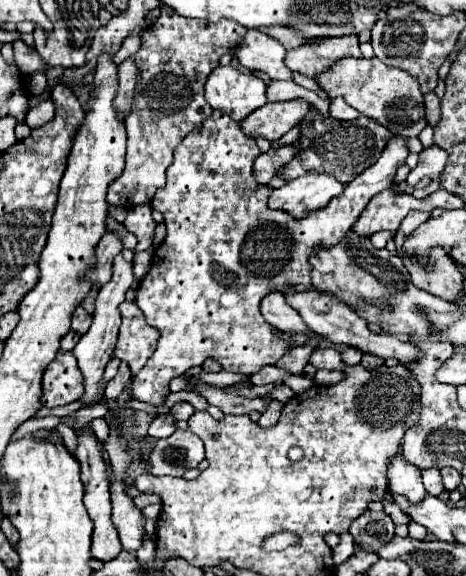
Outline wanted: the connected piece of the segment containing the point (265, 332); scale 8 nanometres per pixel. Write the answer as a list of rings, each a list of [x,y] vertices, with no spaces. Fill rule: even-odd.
[[[214,110],[212,116],[204,120],[200,132],[190,134],[174,150],[174,162],[168,168],[168,182],[164,188],[158,188],[152,200],[152,208],[164,214],[168,234],[164,242],[156,248],[152,256],[152,268],[140,282],[136,294],[136,304],[142,310],[146,322],[160,332],[154,354],[132,380],[132,394],[140,402],[164,406],[164,396],[166,392],[170,392],[170,378],[178,378],[190,368],[202,366],[208,358],[216,360],[226,372],[254,374],[268,364],[276,364],[292,346],[306,344],[308,336],[292,334],[290,342],[286,342],[268,322],[264,322],[260,314],[262,298],[266,298],[266,294],[270,292],[286,294],[290,286],[298,292],[312,286],[308,262],[310,254],[314,254],[314,250],[332,248],[346,236],[346,232],[360,218],[362,210],[368,206],[370,198],[374,198],[382,190],[388,190],[394,184],[394,174],[404,164],[408,148],[406,138],[392,138],[374,166],[366,168],[362,174],[358,174],[358,178],[346,184],[346,190],[340,196],[332,198],[326,208],[312,210],[304,218],[294,218],[284,210],[268,208],[268,198],[274,188],[268,184],[258,184],[252,178],[250,164],[254,164],[256,156],[260,156],[260,148],[256,146],[256,142],[242,132],[238,122],[218,110]]]

